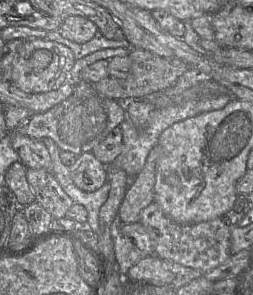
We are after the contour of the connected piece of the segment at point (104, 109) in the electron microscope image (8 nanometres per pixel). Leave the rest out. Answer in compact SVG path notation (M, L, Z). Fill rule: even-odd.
M107 48L76 60L70 72L69 81L67 81L73 83L72 95L44 113L32 114L26 123L16 131L37 140L52 139L62 151L69 151L77 156L91 152L113 129L125 121L127 114L123 102L98 95L92 87L94 83L82 81L80 78L81 71L97 61L125 57L129 53L130 49L128 48Z

